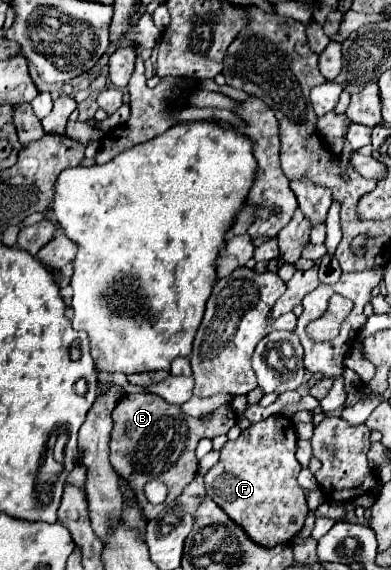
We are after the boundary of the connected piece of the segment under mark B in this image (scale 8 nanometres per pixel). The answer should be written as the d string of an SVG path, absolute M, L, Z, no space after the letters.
M124 394L114 412L112 412L114 428L110 440L110 462L114 470L128 480L134 490L144 514L148 520L156 518L164 508L154 506L146 500L142 488L150 480L162 480L168 486L168 504L174 502L182 490L194 480L198 472L198 460L194 448L202 438L216 438L218 434L228 434L228 430L238 422L238 416L232 408L218 408L208 420L186 416L180 406L172 406L154 394Z

